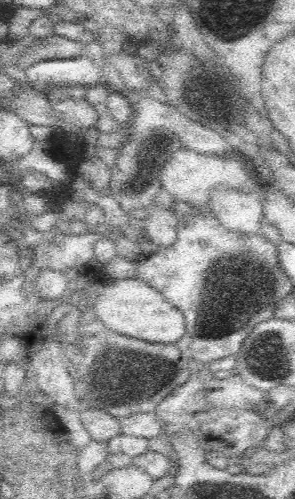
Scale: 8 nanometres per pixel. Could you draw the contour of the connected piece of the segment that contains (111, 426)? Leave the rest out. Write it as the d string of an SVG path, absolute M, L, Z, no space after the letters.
M82 407L82 422L93 441L108 443L122 434L120 419L101 407Z

